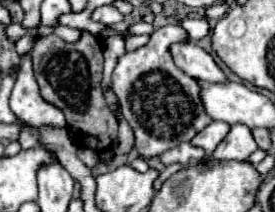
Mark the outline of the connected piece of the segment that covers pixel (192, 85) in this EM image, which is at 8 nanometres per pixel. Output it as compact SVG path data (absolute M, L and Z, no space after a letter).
M164 25L150 35L150 41L118 59L112 73L112 89L122 105L122 115L134 131L136 149L140 157L160 157L166 149L178 147L212 123L212 117L202 109L200 85L190 75L174 65L170 45L190 41L190 35L180 25Z

